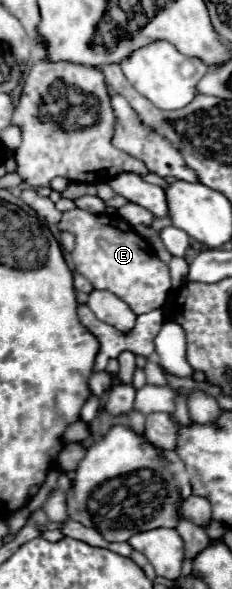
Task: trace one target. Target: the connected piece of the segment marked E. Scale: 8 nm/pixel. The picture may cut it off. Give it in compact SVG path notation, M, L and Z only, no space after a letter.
M74 208L62 214L58 226L76 236L76 248L72 252L74 268L78 274L88 278L96 290L108 290L116 294L132 308L134 314L148 314L164 306L170 290L168 266L156 256L152 246L118 214L94 216Z

